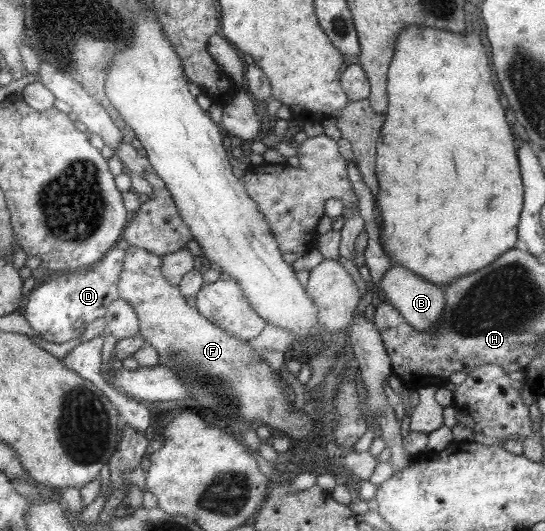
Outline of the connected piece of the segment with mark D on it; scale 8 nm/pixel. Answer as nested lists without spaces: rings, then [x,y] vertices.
[[[115,247],[101,258],[97,265],[90,267],[89,271],[59,273],[55,279],[43,282],[34,290],[31,290],[25,297],[21,314],[31,329],[37,332],[38,336],[49,343],[61,344],[80,337],[89,323],[96,319],[103,318],[113,300],[119,298],[120,275],[123,273],[124,249]]]

